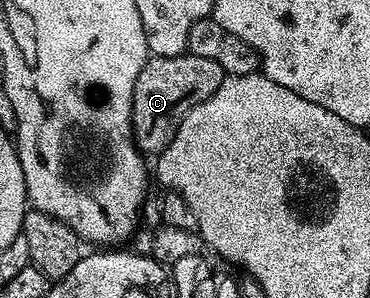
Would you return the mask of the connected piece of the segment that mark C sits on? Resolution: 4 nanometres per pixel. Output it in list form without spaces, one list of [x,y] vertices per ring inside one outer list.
[[[190,54],[165,58],[151,56],[137,74],[137,82],[131,90],[131,130],[140,152],[161,154],[173,142],[173,134],[181,126],[185,114],[193,106],[205,102],[221,86],[224,72],[210,58],[197,58]]]

